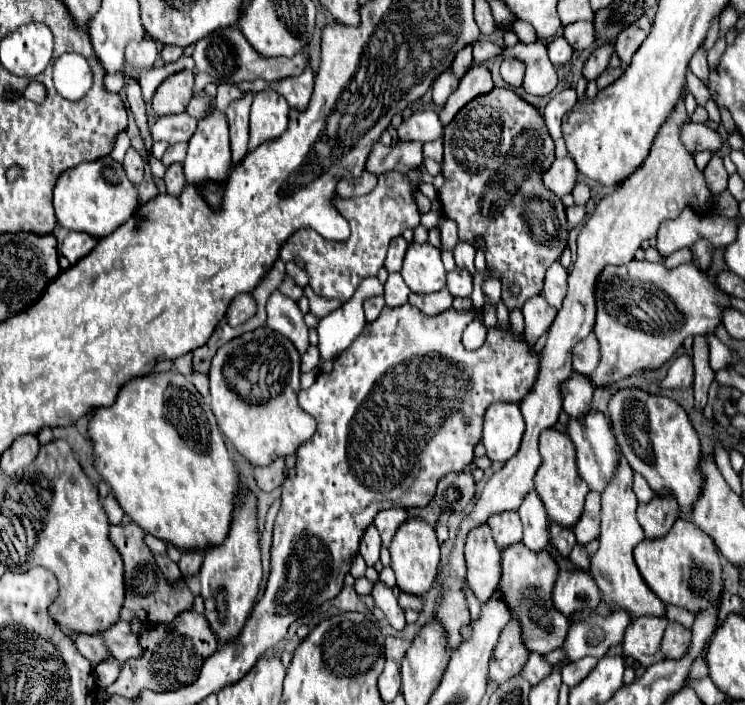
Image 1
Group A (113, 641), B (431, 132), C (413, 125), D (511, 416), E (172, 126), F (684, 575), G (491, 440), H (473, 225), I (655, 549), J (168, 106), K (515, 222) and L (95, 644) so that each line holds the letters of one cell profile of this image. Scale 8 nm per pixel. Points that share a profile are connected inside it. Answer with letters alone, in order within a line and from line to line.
A
B C
D G
E
F I
H K
J
L

